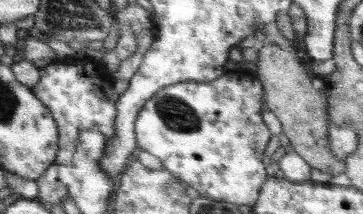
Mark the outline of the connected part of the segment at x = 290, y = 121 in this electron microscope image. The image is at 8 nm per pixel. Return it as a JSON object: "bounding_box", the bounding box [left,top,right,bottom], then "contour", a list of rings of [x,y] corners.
{"bounding_box":[255,41,345,175],"contour":[[[267,41],[259,45],[257,62],[255,74],[264,83],[268,110],[274,112],[281,122],[282,132],[290,141],[292,151],[298,153],[311,168],[317,168],[332,175],[345,172],[345,162],[336,160],[328,144],[327,98],[322,92],[312,88],[306,68],[288,52],[284,52],[284,60],[282,60],[280,46]]]}

